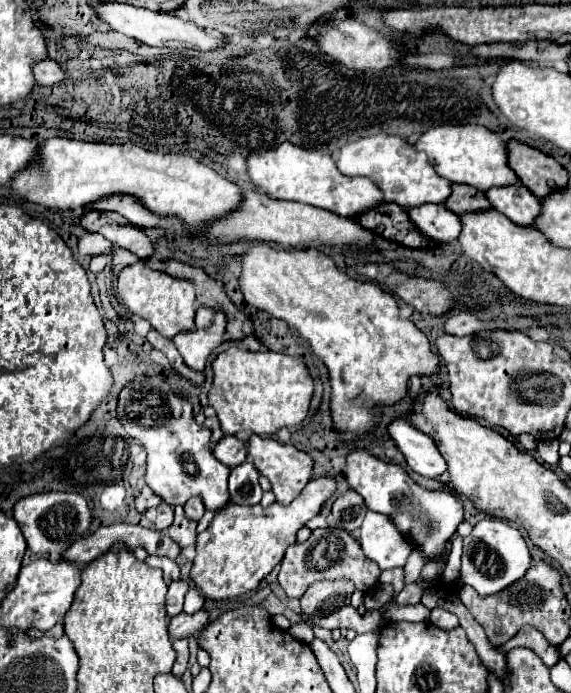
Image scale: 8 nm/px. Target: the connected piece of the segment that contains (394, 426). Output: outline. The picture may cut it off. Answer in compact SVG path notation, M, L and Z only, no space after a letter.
M394 418L388 424L388 434L414 472L426 478L438 478L446 470L446 462L440 456L434 440L414 428L410 422Z

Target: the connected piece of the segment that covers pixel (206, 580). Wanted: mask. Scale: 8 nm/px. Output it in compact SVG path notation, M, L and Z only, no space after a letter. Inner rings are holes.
M322 476L312 478L290 506L280 506L276 502L268 508L262 508L260 504L230 504L222 512L216 512L212 524L196 538L196 558L190 570L192 586L198 588L206 600L228 600L258 588L258 584L282 560L286 548L294 544L296 532L320 512L320 506L334 490L334 478Z

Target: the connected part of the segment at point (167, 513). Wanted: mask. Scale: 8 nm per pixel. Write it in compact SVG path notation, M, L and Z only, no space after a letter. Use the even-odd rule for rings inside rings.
M160 504L158 506L158 518L156 518L156 530L166 530L166 528L170 528L170 524L172 524L172 520L174 520L174 508L170 506L170 504Z

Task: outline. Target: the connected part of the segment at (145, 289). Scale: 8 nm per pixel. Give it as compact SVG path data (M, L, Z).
M138 260L136 264L126 266L120 272L118 294L132 314L138 314L144 320L148 320L154 326L154 330L166 338L172 338L182 330L194 330L194 314L198 310L198 302L196 302L196 286L190 280L150 270L144 262Z

